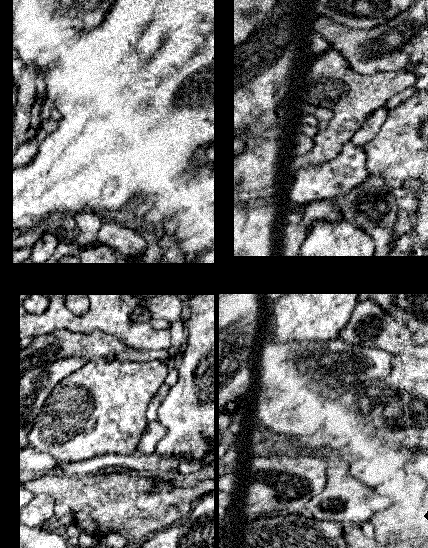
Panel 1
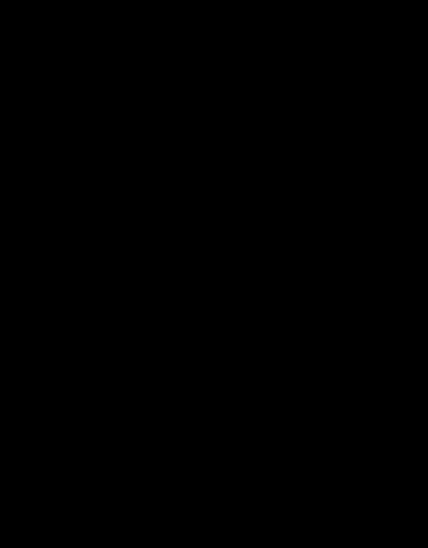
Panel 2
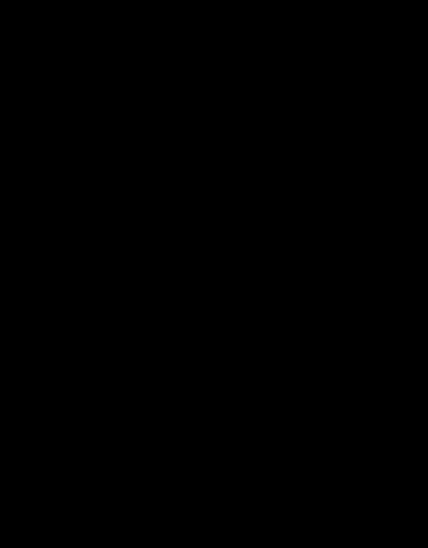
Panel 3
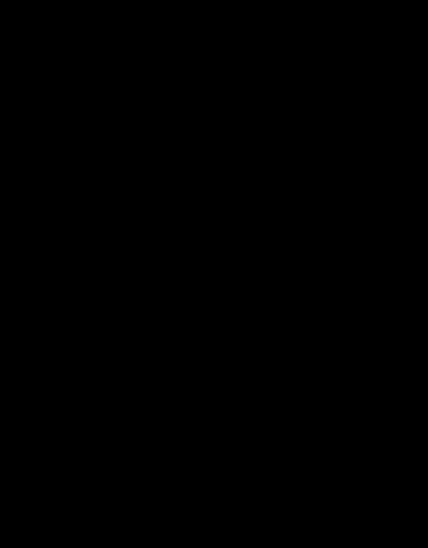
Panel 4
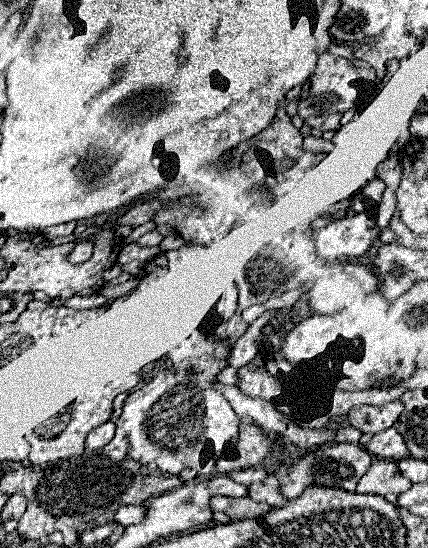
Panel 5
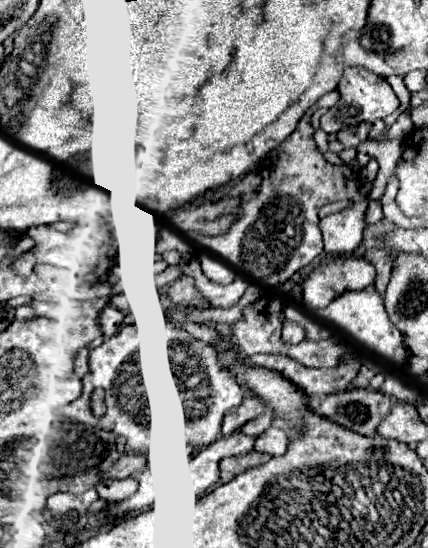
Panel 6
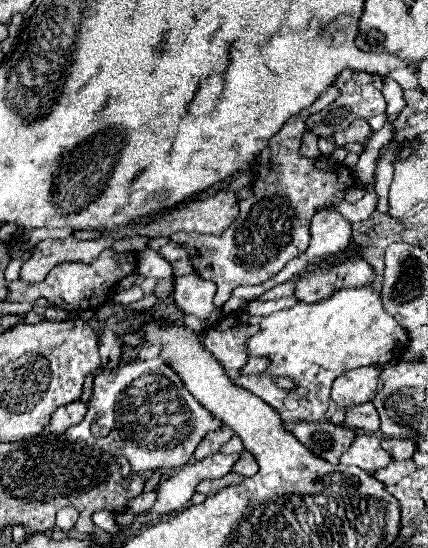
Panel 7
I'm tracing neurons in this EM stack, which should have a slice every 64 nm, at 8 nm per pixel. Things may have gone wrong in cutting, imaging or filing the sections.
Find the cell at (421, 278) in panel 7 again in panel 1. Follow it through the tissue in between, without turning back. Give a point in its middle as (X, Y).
(371, 326)

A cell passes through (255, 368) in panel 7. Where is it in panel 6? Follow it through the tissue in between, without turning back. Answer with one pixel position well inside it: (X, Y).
(291, 335)

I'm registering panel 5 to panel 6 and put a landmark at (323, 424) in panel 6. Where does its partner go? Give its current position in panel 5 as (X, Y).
(315, 477)

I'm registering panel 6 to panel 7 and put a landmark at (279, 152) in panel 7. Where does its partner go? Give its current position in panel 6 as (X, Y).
(290, 152)

